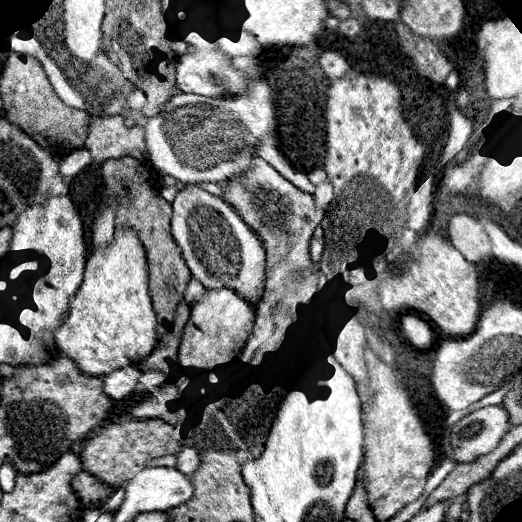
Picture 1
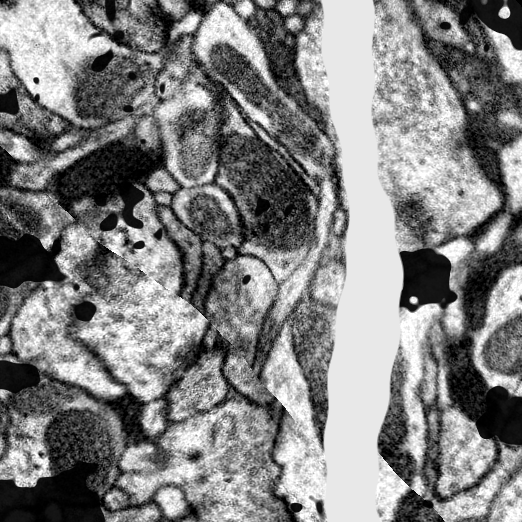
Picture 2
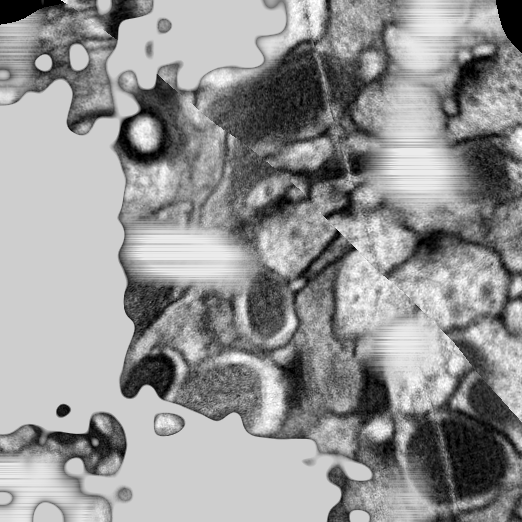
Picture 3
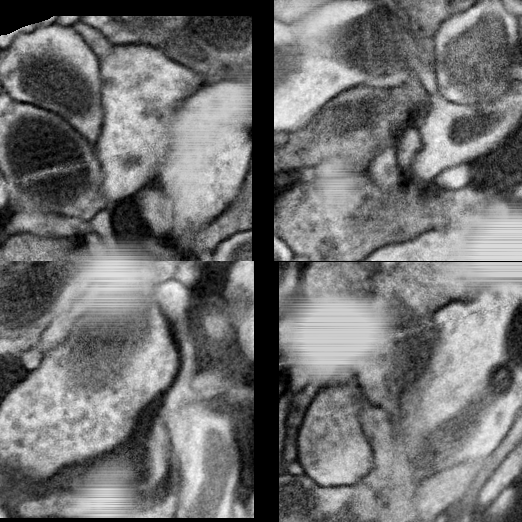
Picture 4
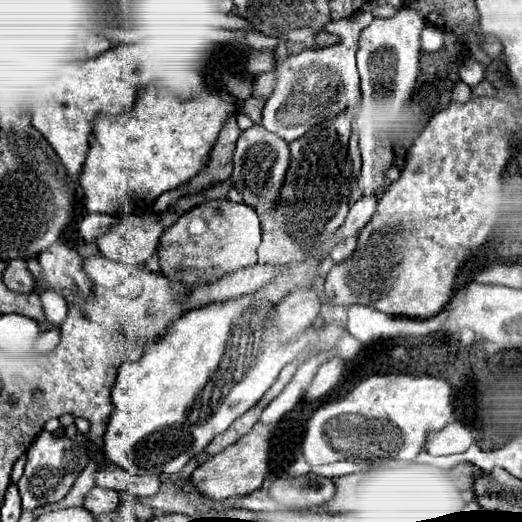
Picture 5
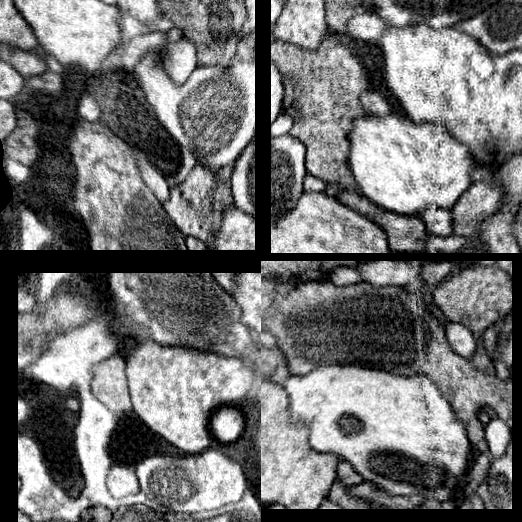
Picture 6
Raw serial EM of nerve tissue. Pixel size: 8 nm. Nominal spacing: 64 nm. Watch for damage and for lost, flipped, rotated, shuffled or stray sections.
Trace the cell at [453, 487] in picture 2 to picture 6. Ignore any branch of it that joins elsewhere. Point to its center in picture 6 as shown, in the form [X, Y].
[274, 468]

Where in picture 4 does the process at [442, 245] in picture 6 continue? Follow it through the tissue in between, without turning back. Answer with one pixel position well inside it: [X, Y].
[299, 378]

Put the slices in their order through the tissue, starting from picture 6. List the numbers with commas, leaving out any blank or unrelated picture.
6, 3, 1, 4, 5, 2

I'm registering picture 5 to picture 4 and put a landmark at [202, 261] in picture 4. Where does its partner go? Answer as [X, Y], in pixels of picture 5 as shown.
[337, 363]

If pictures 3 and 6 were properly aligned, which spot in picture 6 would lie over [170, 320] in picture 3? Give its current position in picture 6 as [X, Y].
[185, 215]

